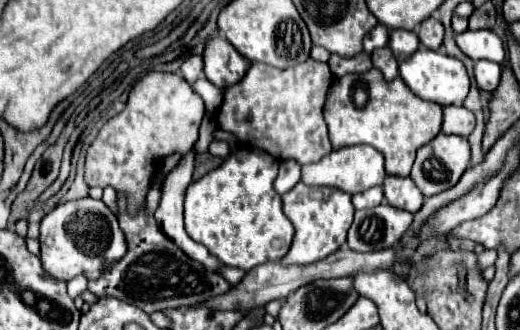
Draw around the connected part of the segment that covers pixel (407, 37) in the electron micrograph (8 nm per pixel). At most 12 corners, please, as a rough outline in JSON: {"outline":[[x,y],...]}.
{"outline":[[391,30],[389,48],[403,62],[419,48],[411,30]]}

